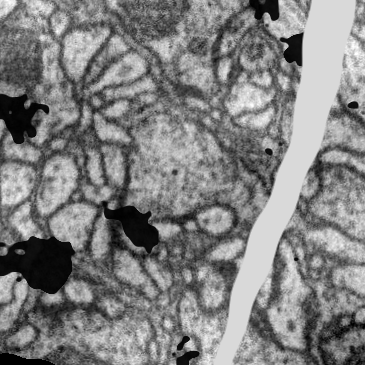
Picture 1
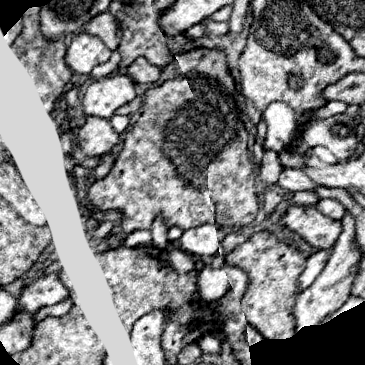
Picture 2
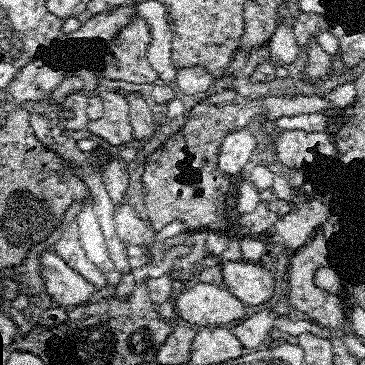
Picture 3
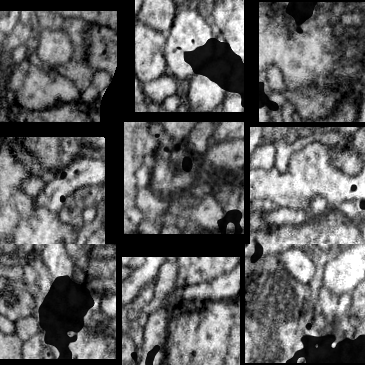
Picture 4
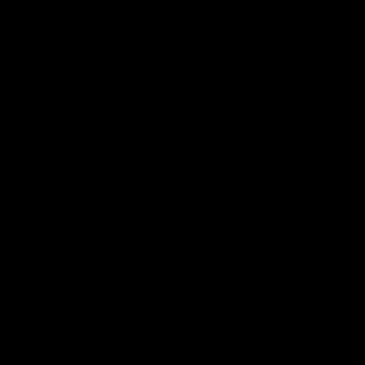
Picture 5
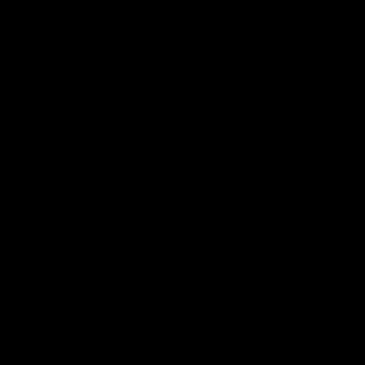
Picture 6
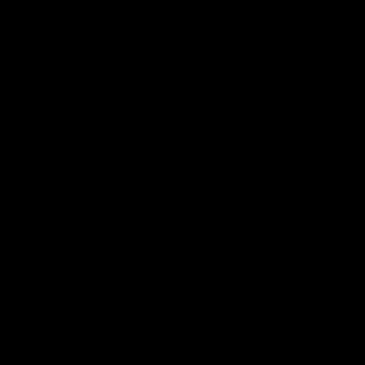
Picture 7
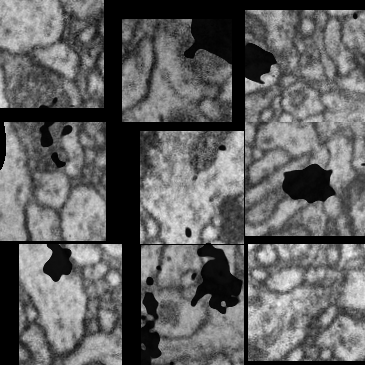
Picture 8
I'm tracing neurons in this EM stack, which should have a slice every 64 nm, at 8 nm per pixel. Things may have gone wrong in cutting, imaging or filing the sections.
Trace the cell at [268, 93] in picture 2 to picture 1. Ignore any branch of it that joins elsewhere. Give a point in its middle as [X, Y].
[164, 11]

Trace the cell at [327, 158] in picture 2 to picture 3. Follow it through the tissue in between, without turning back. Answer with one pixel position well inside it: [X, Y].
[95, 110]

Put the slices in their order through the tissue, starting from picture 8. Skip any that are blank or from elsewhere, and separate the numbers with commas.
8, 4, 3, 1, 2

